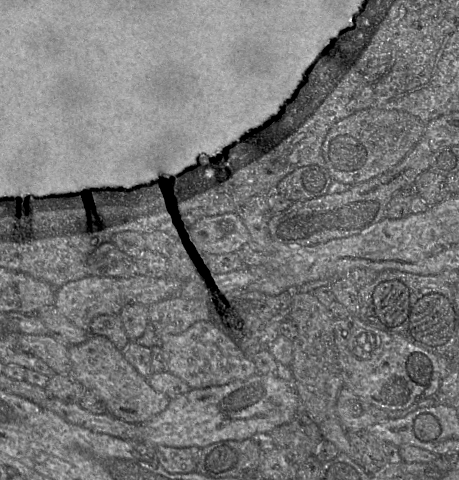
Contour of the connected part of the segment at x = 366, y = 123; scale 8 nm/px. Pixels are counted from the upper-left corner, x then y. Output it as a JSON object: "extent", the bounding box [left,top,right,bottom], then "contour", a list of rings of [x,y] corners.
{"extent":[323,109,426,185],"contour":[[[366,109],[336,123],[323,143],[326,167],[334,180],[355,185],[390,170],[419,143],[426,124],[401,111]]]}

